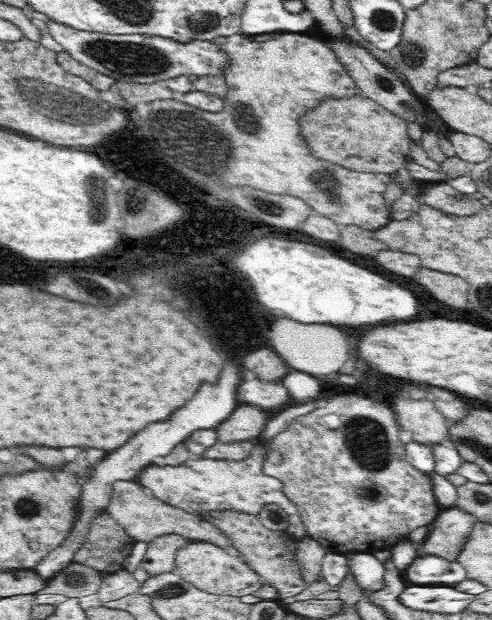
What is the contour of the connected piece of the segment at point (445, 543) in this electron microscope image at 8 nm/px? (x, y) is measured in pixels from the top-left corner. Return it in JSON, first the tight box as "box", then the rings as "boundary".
{"box":[417,506,474,562],"boundary":[[[456,506],[442,509],[430,526],[426,541],[417,545],[418,555],[432,554],[453,562],[474,523],[472,515]]]}

